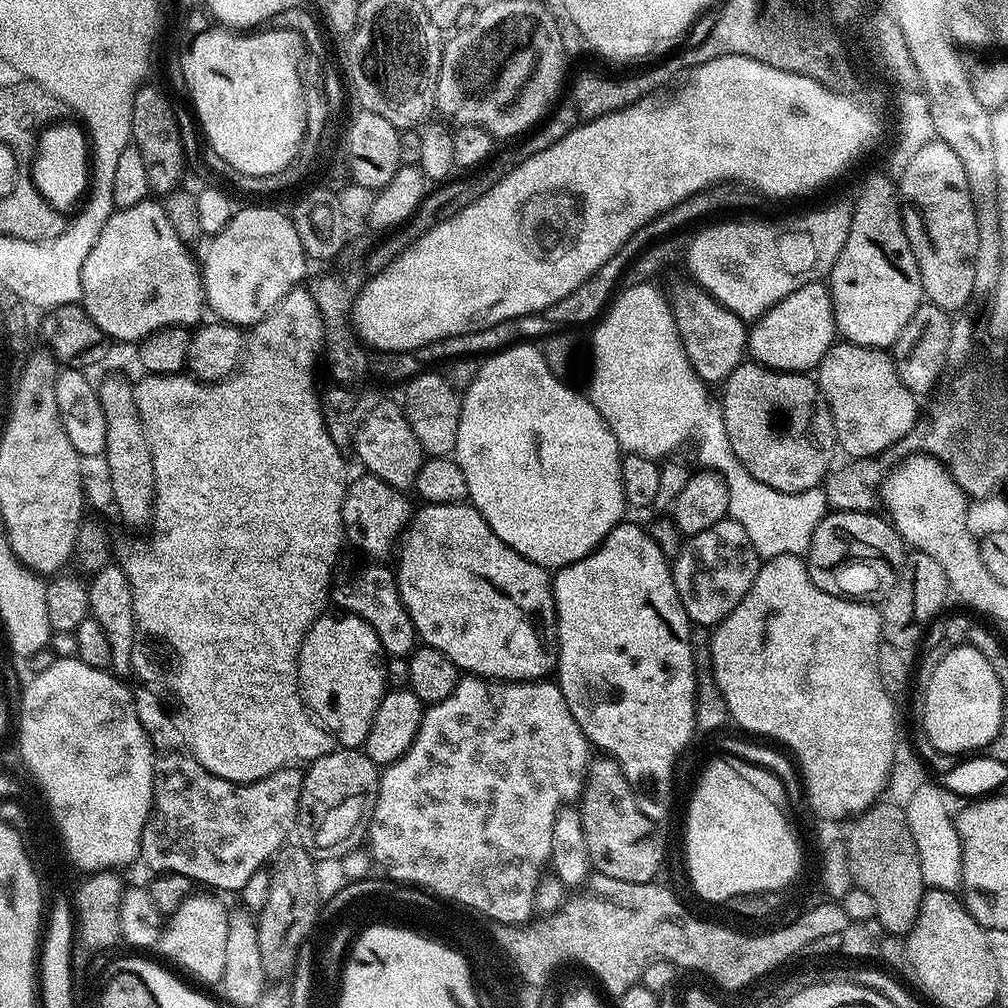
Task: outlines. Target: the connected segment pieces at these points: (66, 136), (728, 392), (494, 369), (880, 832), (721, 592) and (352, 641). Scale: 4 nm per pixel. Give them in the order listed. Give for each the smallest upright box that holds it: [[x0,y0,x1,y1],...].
[[30,122,90,212],[723,362,838,492],[454,346,626,570],[844,800,926,936],[671,518,762,626],[301,614,386,750]]

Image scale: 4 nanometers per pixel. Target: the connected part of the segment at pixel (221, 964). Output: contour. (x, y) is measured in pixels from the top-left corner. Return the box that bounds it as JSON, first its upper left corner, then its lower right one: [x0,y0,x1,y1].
[158,890,230,986]

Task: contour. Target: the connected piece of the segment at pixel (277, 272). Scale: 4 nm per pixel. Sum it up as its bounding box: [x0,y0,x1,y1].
[202,208,310,326]

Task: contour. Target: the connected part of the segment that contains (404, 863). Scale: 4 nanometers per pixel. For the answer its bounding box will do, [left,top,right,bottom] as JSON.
[370,674,590,926]

